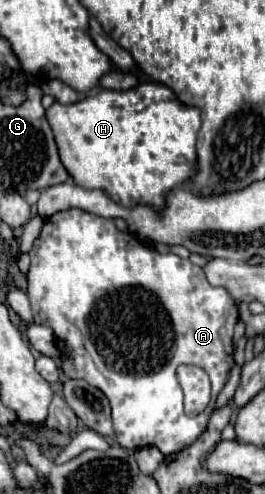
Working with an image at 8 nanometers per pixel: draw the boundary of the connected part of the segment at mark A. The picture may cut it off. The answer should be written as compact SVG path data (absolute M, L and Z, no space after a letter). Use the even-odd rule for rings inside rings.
M70 208L44 220L42 232L30 250L28 298L34 322L50 326L58 338L64 376L86 380L108 396L120 446L128 450L154 446L168 456L190 446L206 430L216 396L228 382L228 370L234 364L232 338L238 322L238 304L222 286L212 286L200 266L172 252L160 254L138 242L132 234L118 234L112 220ZM180 364L200 366L212 382L212 406L194 418L184 414L184 394L176 378Z

